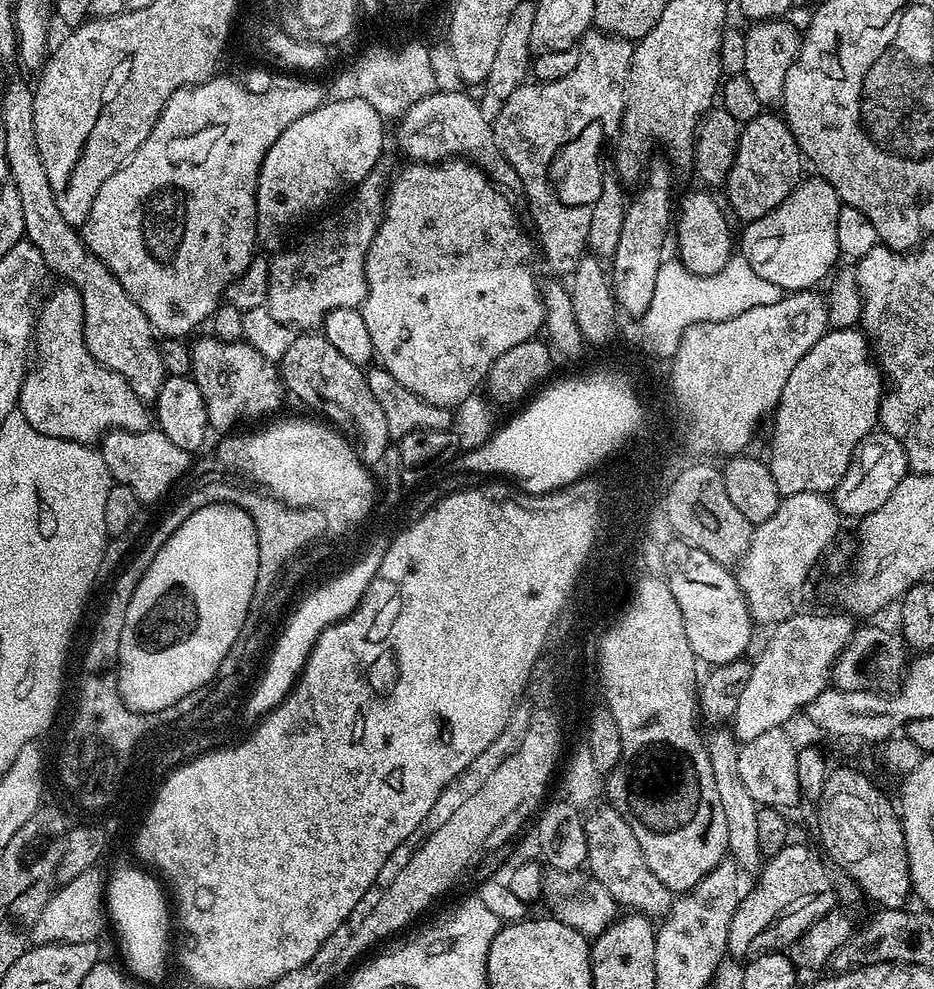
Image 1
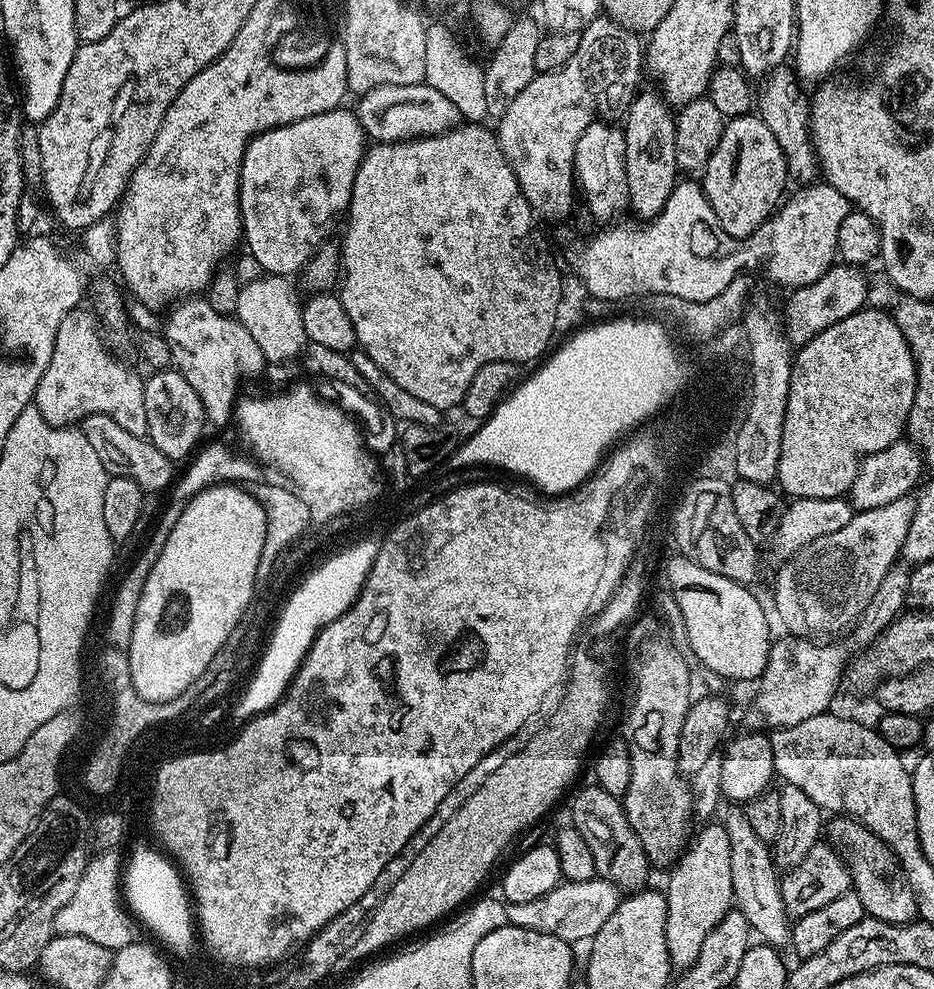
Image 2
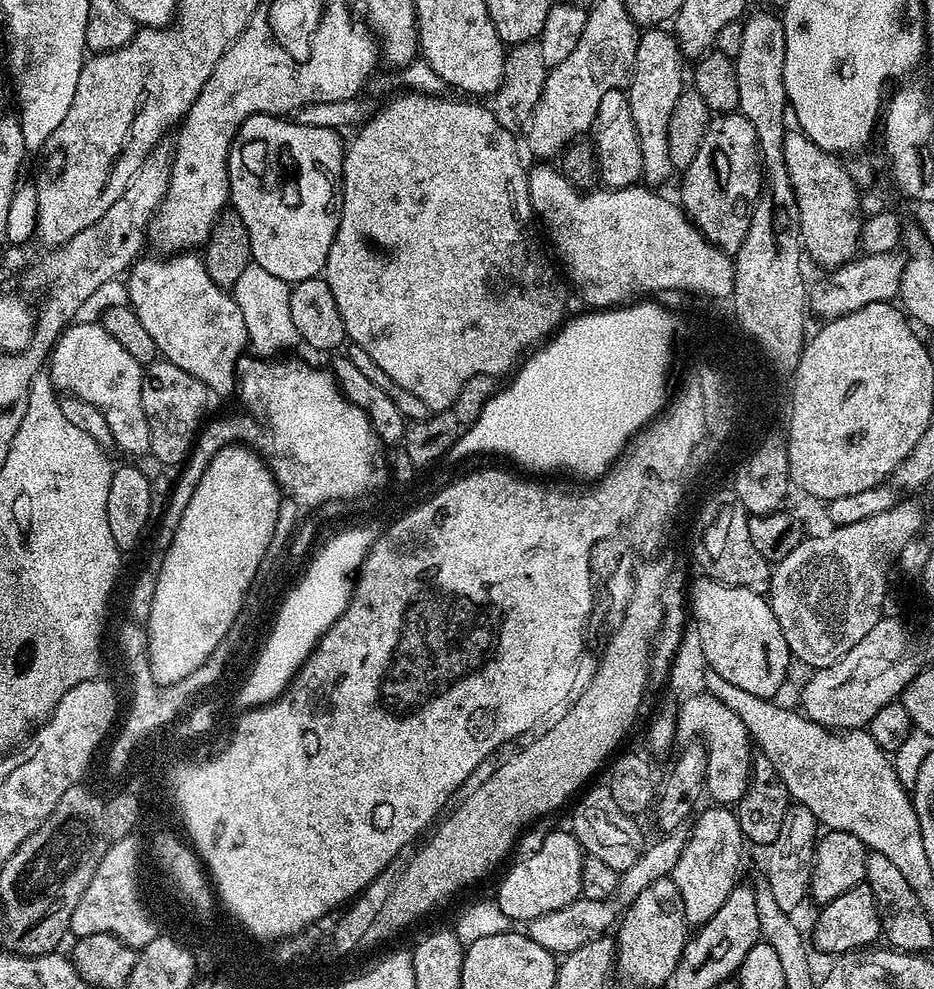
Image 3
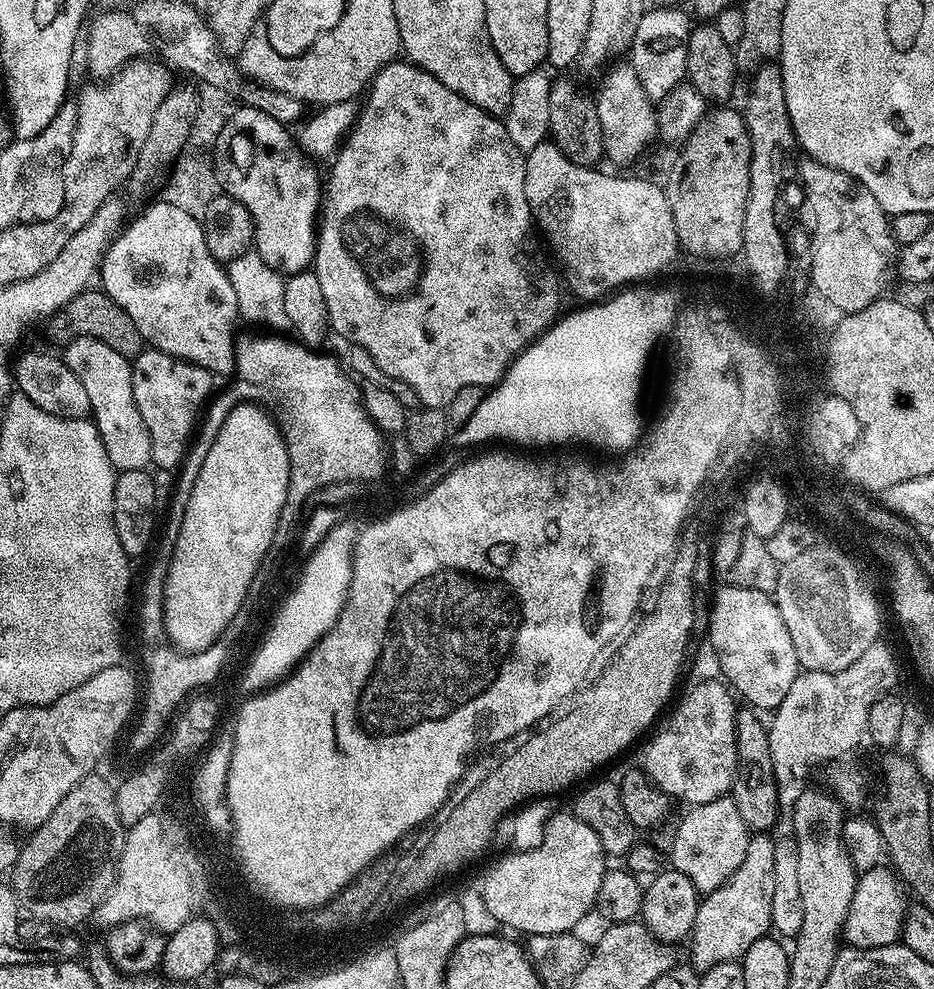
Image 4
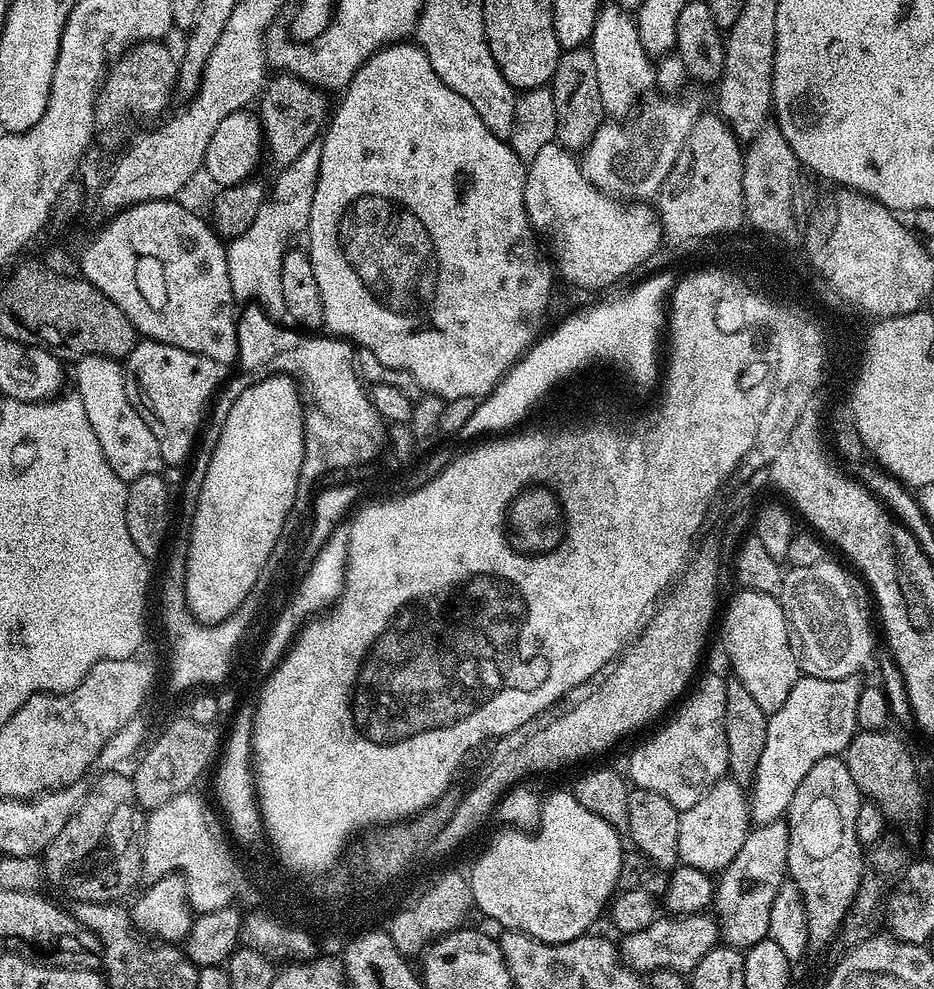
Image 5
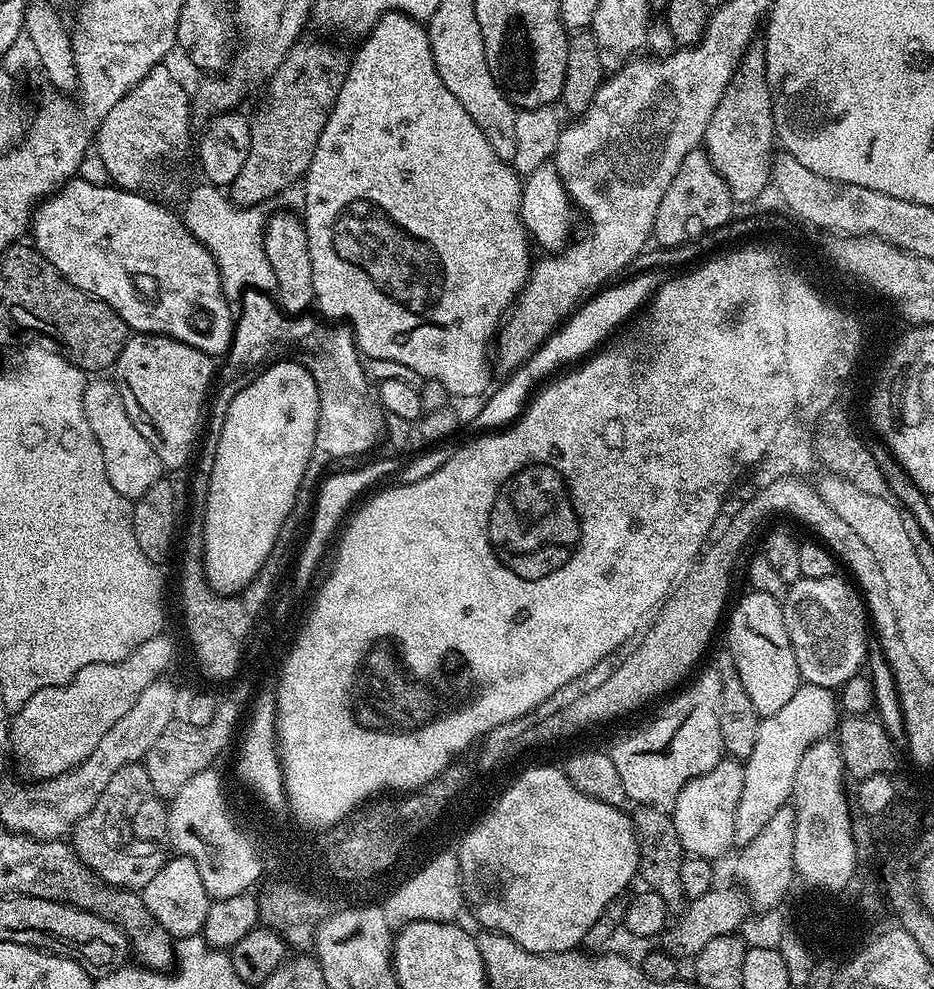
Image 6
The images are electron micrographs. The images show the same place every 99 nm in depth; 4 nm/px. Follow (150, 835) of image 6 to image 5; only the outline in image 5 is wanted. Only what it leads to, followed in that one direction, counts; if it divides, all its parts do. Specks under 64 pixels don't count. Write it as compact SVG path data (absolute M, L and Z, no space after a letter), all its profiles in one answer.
M116 770L103 773L101 780L89 787L76 813L42 853L43 879L69 892L73 901L116 902L142 880L142 833L146 816L136 803L131 779L120 774Z

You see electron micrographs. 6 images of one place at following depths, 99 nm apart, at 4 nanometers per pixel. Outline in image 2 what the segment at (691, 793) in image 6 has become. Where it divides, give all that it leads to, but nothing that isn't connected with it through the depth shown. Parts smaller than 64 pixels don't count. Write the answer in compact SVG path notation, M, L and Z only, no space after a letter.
M705 823L700 828L700 834L697 838L695 835L694 841L672 870L674 872L664 892L668 903L666 950L676 970L685 970L692 965L702 951L706 934L710 934L710 930L714 930L714 926L718 926L724 915L734 908L734 882L730 878L730 837L723 823L714 823Z

